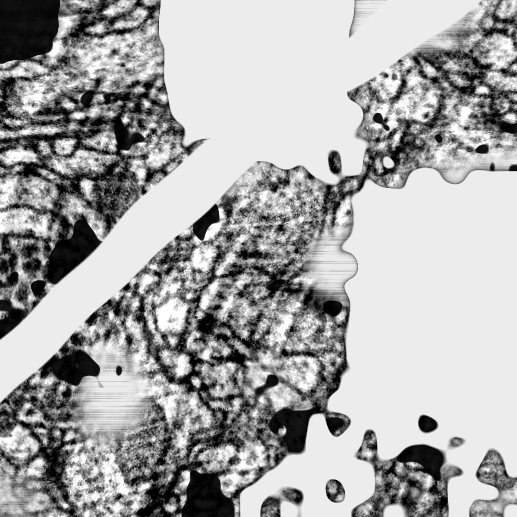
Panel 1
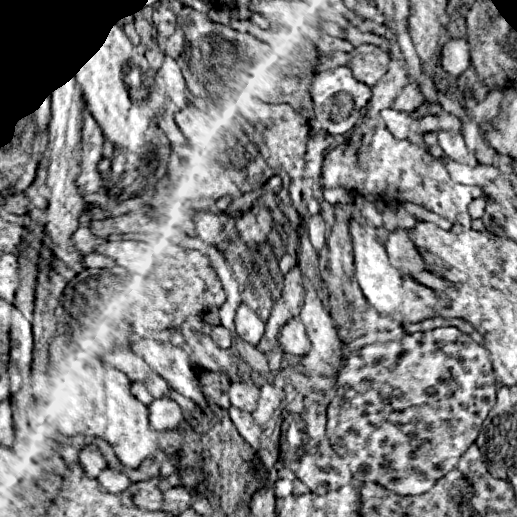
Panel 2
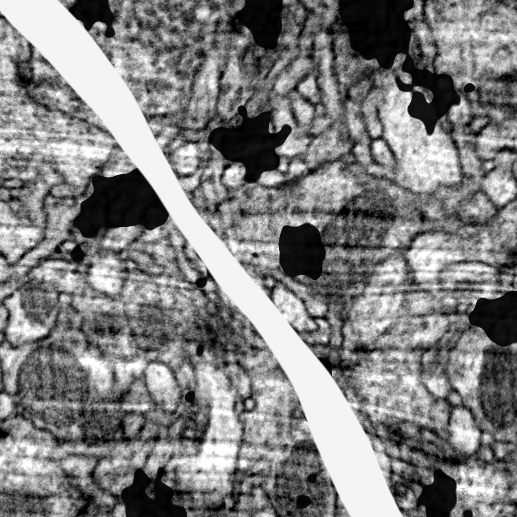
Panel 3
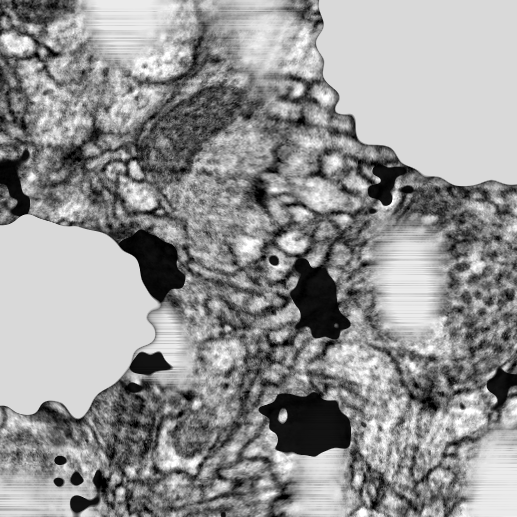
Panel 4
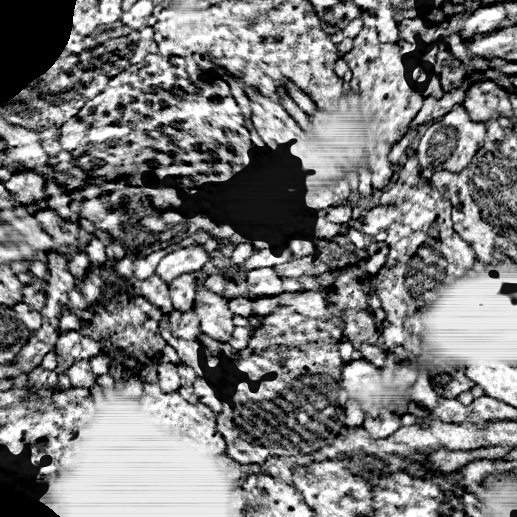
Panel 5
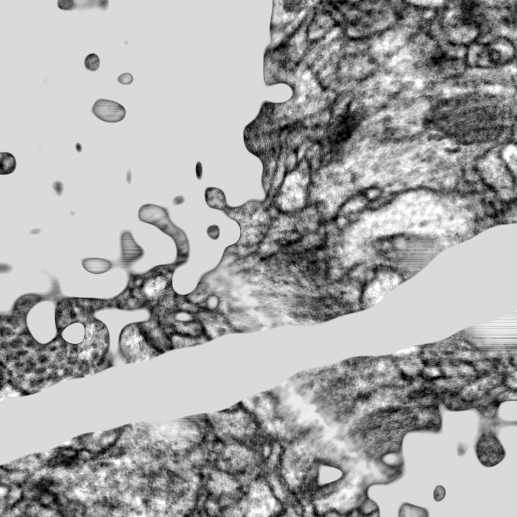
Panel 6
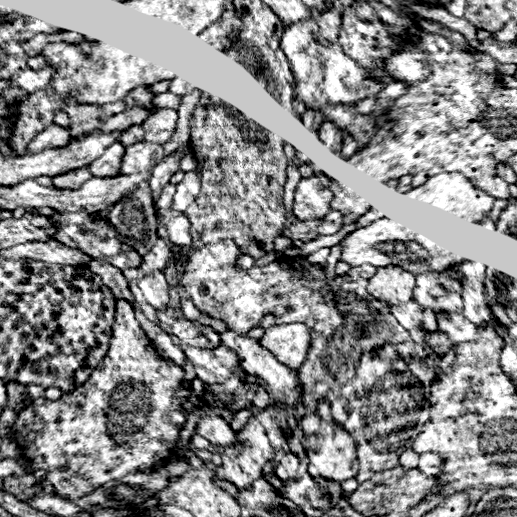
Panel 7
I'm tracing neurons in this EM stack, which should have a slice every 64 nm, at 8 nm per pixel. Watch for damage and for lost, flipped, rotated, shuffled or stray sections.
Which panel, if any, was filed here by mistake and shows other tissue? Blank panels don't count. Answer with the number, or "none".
none

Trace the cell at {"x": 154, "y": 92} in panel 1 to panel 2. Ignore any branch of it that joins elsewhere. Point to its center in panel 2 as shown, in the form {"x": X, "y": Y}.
{"x": 129, "y": 362}

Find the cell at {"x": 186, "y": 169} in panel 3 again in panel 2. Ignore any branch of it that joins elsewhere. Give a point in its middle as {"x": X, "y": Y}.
{"x": 294, "y": 340}

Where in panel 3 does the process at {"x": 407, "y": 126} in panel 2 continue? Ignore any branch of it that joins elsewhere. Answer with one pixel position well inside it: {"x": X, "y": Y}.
{"x": 0, "y": 269}

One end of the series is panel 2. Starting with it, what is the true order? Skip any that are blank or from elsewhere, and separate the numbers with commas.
2, 5, 4, 3, 6, 7, 1

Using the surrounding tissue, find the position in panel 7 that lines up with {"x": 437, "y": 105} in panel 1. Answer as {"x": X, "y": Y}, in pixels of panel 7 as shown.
{"x": 433, "y": 66}

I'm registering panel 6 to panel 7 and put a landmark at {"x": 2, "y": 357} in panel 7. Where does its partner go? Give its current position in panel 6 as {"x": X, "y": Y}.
{"x": 25, "y": 375}

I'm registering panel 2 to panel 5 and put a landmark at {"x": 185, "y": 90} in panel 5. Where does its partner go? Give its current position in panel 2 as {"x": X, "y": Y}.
{"x": 450, "y": 368}

